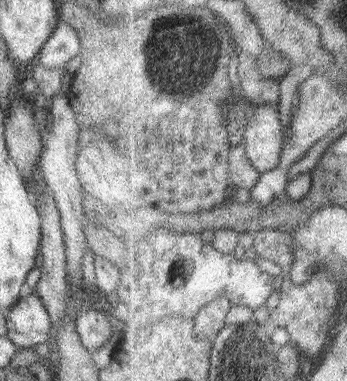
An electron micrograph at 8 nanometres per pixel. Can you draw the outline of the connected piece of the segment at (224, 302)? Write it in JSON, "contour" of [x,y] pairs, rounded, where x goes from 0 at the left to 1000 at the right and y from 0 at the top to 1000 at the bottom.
{"contour":[[[651,780],[597,798],[565,840],[571,882],[588,882],[622,898],[625,877],[654,853],[654,835],[671,803],[663,782]]]}

